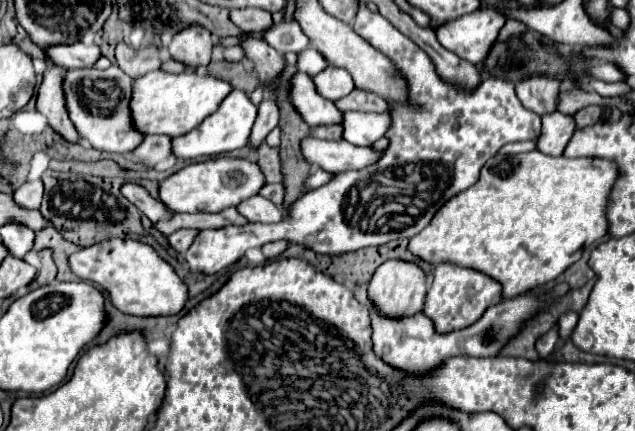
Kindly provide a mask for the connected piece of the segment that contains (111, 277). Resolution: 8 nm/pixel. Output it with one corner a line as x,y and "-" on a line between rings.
102,240
94,246
74,252
68,258
68,266
80,280
94,282
108,290
112,306
130,316
178,314
188,300
186,284
176,276
172,266
164,262
150,246
138,240

